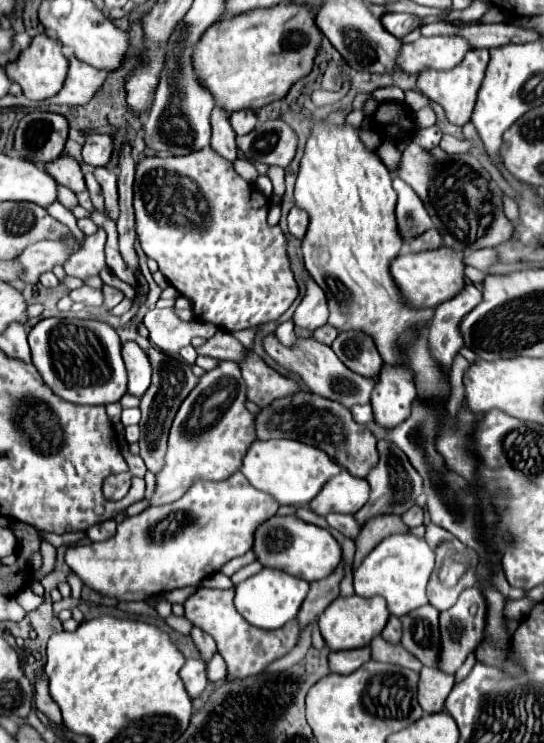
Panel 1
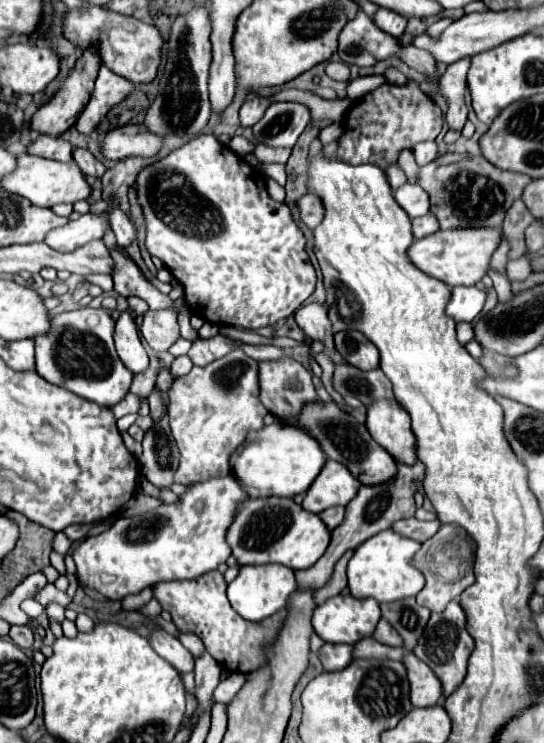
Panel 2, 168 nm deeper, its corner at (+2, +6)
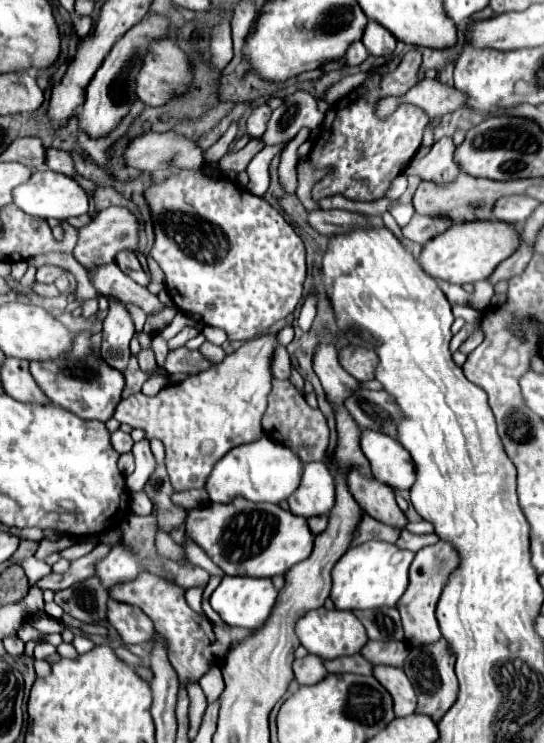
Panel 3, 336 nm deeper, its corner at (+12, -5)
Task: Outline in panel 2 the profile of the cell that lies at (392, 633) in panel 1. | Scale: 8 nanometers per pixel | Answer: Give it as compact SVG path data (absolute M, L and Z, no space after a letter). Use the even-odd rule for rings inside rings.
M380 620L376 630L374 630L374 640L382 642L382 644L390 644L390 646L402 646L402 636L398 636L398 632L394 632L394 628L390 628L390 624L386 620Z

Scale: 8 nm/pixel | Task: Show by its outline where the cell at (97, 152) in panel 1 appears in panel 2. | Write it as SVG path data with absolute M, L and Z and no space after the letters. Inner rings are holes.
M128 124L108 132L102 154L108 160L124 160L130 156L156 156L162 148L162 136L150 132L144 124Z

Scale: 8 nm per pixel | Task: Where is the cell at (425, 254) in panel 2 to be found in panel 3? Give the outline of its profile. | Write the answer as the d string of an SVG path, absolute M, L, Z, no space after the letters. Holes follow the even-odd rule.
M460 223L460 227L448 227L444 233L430 239L418 257L420 267L434 279L442 279L454 285L476 283L488 279L492 271L508 259L518 247L518 229L506 223Z

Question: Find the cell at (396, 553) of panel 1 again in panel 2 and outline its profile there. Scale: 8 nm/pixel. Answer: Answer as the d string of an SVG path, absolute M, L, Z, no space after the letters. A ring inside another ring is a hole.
M382 530L368 538L354 550L348 562L348 588L354 598L374 598L378 602L394 602L408 596L416 596L424 588L422 572L412 566L414 554L420 550L420 542L396 534L394 530Z

